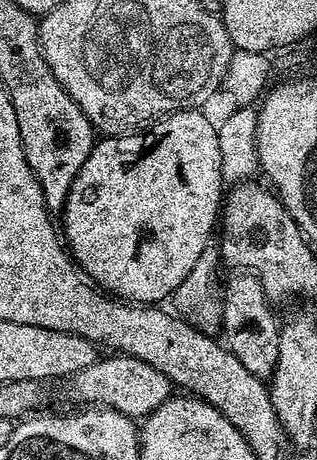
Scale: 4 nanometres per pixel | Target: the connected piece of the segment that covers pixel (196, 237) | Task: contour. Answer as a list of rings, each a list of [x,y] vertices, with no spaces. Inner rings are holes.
[[[201,109],[177,110],[176,113],[167,114],[165,118],[155,121],[145,132],[123,132],[117,136],[106,136],[95,141],[88,160],[84,160],[80,172],[76,172],[76,180],[72,180],[66,202],[60,211],[63,226],[61,226],[61,229],[64,231],[64,245],[83,275],[115,299],[125,300],[130,304],[165,303],[174,290],[180,287],[184,278],[192,272],[192,268],[195,267],[196,260],[199,259],[205,246],[212,242],[210,233],[213,230],[215,233],[216,223],[220,218],[220,207],[224,201],[224,181],[221,176],[217,129],[215,123],[210,123],[202,113]]]

